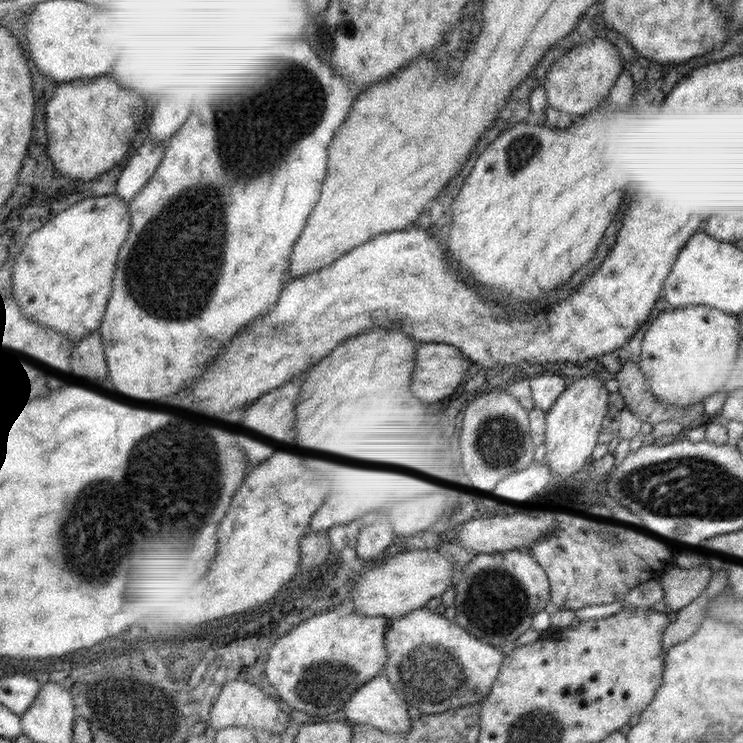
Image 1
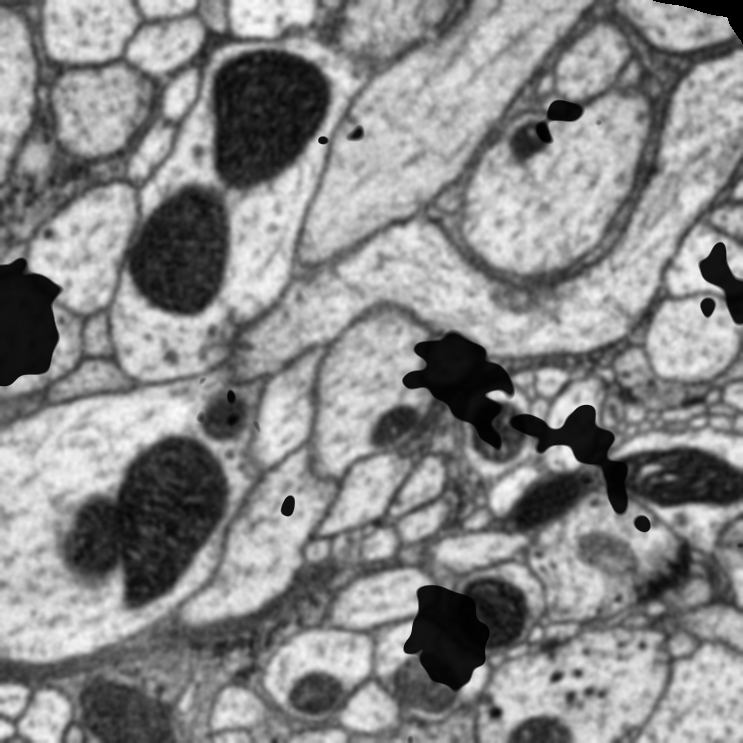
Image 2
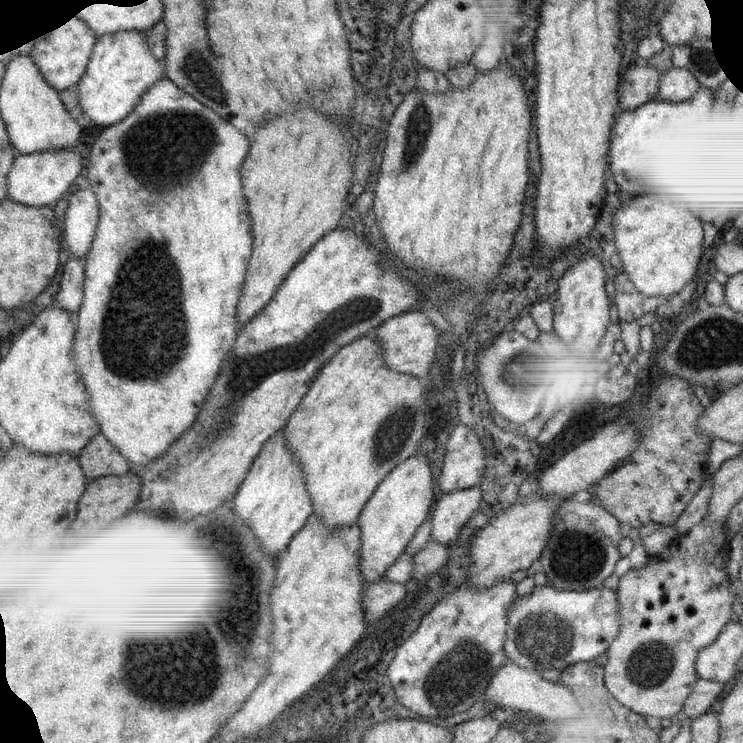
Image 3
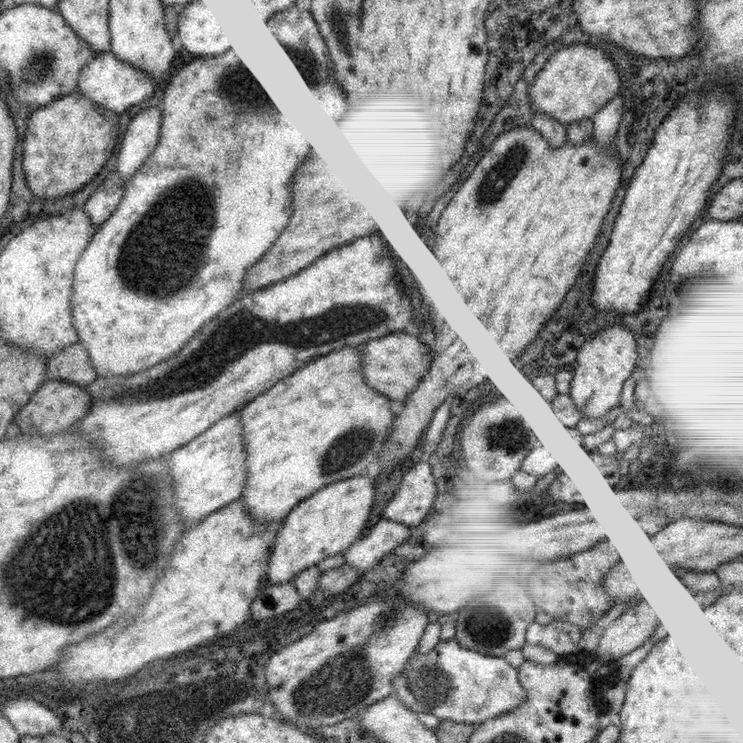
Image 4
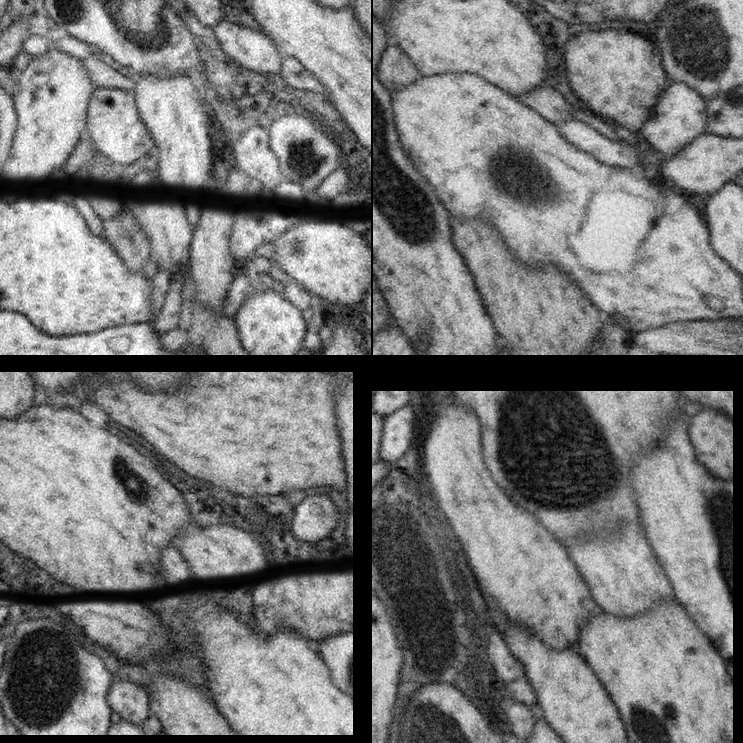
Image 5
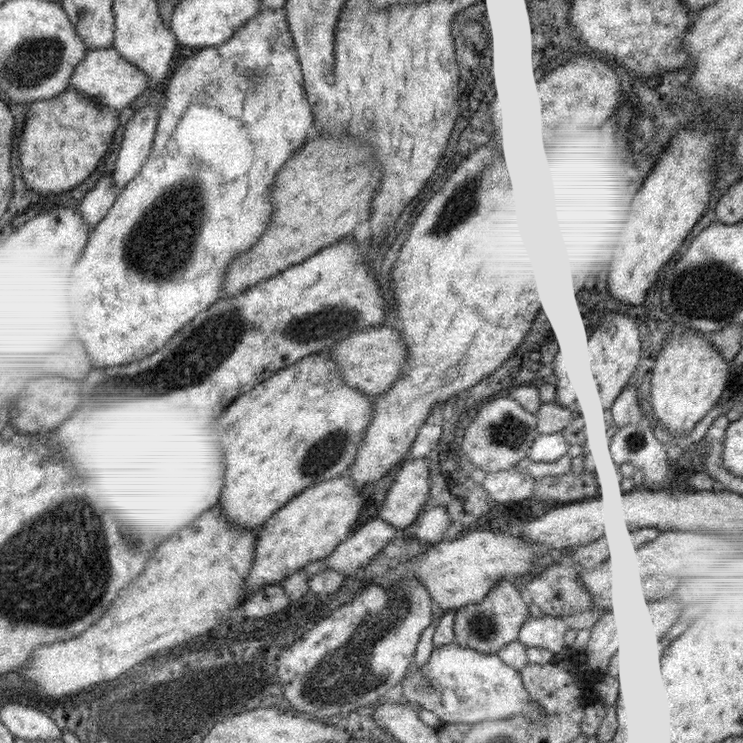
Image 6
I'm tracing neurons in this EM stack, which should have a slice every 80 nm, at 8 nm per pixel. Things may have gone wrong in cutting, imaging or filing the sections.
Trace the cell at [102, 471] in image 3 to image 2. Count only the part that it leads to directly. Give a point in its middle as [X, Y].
[98, 343]

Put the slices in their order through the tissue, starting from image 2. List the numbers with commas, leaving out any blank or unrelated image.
2, 1, 3, 4, 6, 5

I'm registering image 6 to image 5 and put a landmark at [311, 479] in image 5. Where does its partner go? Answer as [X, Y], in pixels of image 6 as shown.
[436, 40]

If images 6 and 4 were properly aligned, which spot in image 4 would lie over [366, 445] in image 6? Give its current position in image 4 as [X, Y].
[376, 448]

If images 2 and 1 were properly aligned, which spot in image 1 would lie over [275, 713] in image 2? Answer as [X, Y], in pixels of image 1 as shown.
[277, 706]

